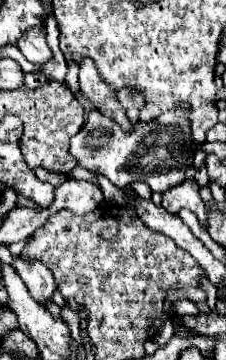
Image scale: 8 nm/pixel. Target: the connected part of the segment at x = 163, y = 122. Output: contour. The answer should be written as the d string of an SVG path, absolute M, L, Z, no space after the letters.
M177 105L155 121L135 121L133 131L125 133L111 117L93 109L83 129L71 139L71 155L81 167L99 171L119 189L133 181L145 181L153 191L167 191L171 185L185 181L185 171L193 165L197 145L191 141L189 105Z

